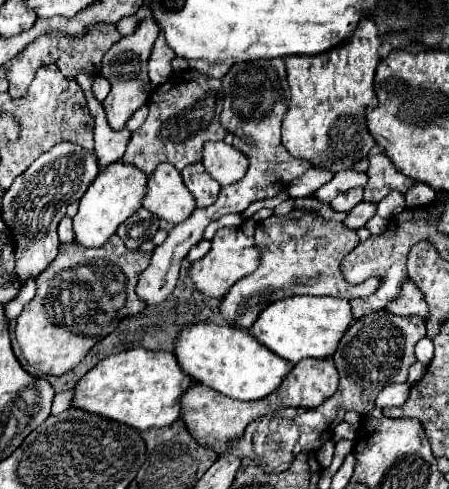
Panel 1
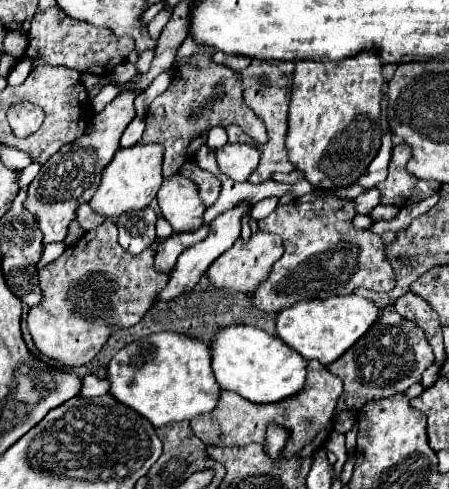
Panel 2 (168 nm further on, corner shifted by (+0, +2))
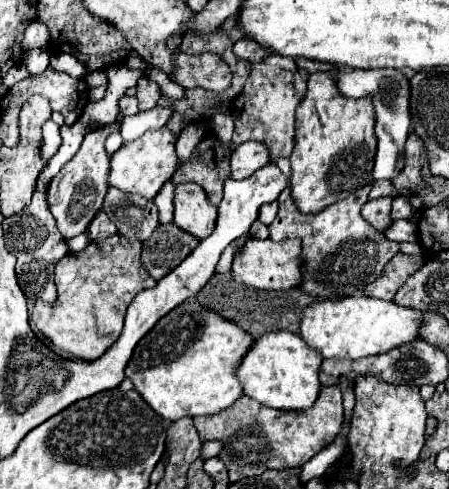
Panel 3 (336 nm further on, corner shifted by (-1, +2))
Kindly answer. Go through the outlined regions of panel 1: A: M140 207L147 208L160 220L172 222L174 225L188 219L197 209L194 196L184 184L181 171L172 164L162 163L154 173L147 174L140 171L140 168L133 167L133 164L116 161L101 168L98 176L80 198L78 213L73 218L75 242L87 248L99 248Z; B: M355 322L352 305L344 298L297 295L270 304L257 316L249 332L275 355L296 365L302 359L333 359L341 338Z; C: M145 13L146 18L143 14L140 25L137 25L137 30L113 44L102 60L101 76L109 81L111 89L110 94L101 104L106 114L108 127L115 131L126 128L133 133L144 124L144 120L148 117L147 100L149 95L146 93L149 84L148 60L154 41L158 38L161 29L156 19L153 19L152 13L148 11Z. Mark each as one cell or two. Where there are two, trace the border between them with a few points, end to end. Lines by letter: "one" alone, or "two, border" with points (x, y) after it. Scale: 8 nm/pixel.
A: two, border (149, 174), (147, 177), (147, 190), (141, 203), (142, 206)
B: one
C: two, border (146, 103), (125, 122), (124, 127)

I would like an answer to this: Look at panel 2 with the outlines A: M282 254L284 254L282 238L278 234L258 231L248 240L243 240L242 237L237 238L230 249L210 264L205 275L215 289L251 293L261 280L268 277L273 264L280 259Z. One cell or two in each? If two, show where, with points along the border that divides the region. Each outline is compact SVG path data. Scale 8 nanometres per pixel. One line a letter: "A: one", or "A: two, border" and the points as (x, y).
A: one

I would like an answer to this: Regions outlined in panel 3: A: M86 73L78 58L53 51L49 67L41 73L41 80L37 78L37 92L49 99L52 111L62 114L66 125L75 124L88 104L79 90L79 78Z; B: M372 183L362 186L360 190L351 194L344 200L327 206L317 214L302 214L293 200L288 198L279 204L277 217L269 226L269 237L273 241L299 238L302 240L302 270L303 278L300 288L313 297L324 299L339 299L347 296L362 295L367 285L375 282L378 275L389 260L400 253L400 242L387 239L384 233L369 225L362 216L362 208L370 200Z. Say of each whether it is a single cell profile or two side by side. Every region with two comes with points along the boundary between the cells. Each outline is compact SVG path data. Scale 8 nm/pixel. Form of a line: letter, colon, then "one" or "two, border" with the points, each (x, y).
A: two, border (49, 67), (57, 71), (65, 71), (78, 78)
B: one

